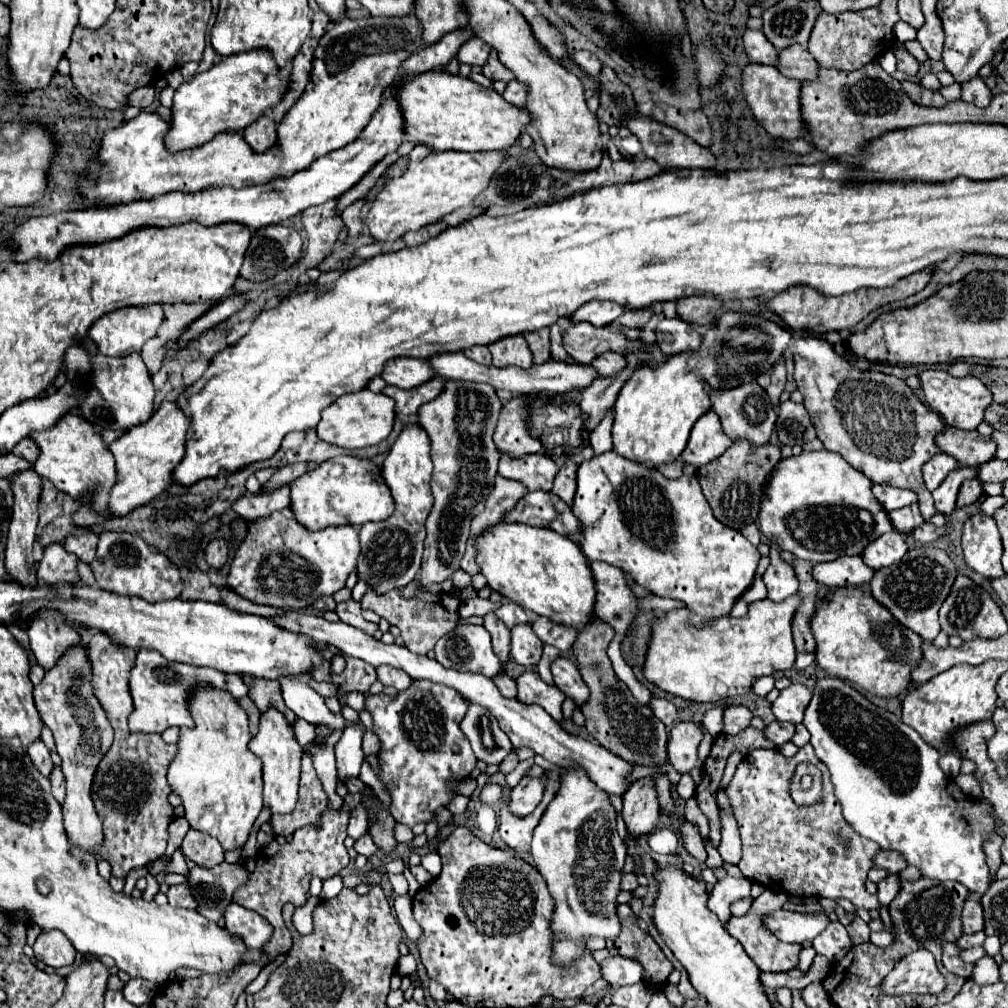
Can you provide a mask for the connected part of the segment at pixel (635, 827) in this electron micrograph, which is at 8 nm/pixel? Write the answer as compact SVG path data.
M650 778L636 780L624 794L622 818L626 822L628 836L634 840L656 830L656 824L660 820L660 806L654 782Z

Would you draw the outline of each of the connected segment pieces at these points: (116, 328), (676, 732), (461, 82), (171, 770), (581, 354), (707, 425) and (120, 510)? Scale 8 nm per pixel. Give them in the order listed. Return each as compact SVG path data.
M160 304L152 306L132 306L128 310L116 310L112 314L106 314L98 322L92 324L88 330L88 336L96 342L98 352L104 356L124 356L132 352L140 352L142 346L158 334L160 324L164 322L164 310Z
M676 722L670 730L668 738L668 756L670 764L680 772L686 774L698 764L698 744L702 740L702 730L694 722Z
M446 70L408 76L400 84L388 86L382 98L386 94L392 94L402 110L406 138L426 144L434 152L504 150L518 140L530 120L524 108L508 104L494 88L482 88L470 78L452 76Z
M198 684L188 692L188 710L196 726L180 728L176 758L168 766L168 784L172 792L182 798L190 828L218 838L224 850L240 848L246 844L250 828L262 810L262 762L248 750L252 740L248 714L244 714L244 708L234 700L232 694L210 684Z
M576 324L576 326L570 326L566 332L564 332L564 346L568 350L568 354L578 360L580 364L590 364L596 356L604 354L604 352L618 352L622 356L628 356L628 354L636 354L636 342L640 340L630 340L626 334L622 332L612 332L610 328L596 328L592 324Z
M710 410L694 424L682 460L686 464L700 468L712 462L714 458L718 458L730 444L732 440L724 434L724 428L720 426L720 418L716 418L716 412Z
M168 398L160 404L160 408L148 422L124 432L116 442L108 446L116 458L118 468L116 486L110 492L108 506L108 512L112 516L124 516L136 506L148 504L168 486L172 486L172 472L184 458L184 442L190 422L192 418L184 410L180 410L178 402L174 398Z

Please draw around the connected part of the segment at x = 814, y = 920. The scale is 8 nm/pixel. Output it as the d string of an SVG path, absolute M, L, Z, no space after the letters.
M778 910L764 918L764 924L782 940L802 944L806 940L814 940L828 924L830 918L824 912L790 912Z

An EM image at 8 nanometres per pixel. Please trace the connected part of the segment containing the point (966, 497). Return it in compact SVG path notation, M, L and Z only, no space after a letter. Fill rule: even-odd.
M978 478L974 480L964 480L962 486L960 486L960 492L958 492L958 502L956 506L962 508L962 506L968 506L968 504L974 504L982 494L982 482Z

